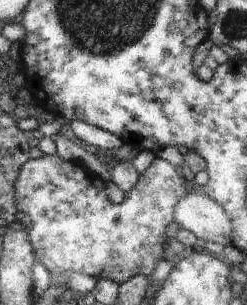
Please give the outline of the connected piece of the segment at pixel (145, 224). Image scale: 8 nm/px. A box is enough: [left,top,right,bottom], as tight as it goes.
[17,154,189,285]

